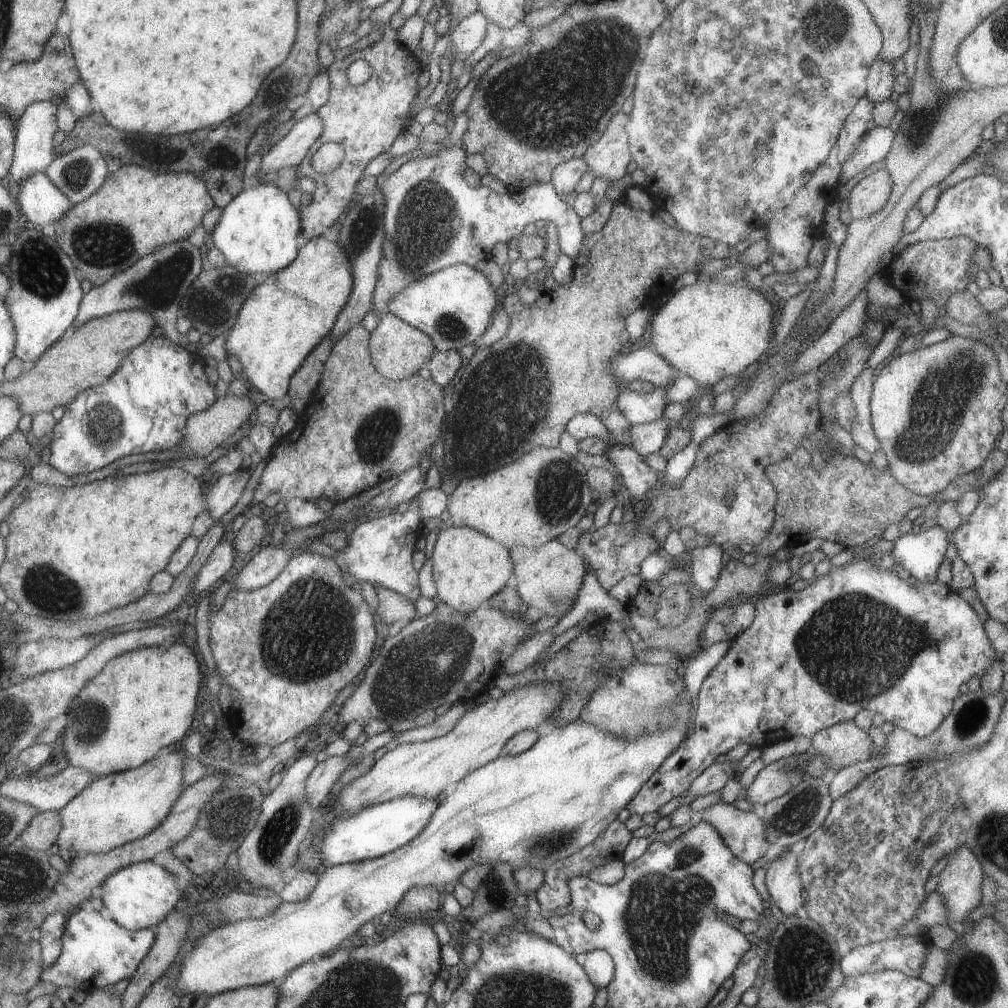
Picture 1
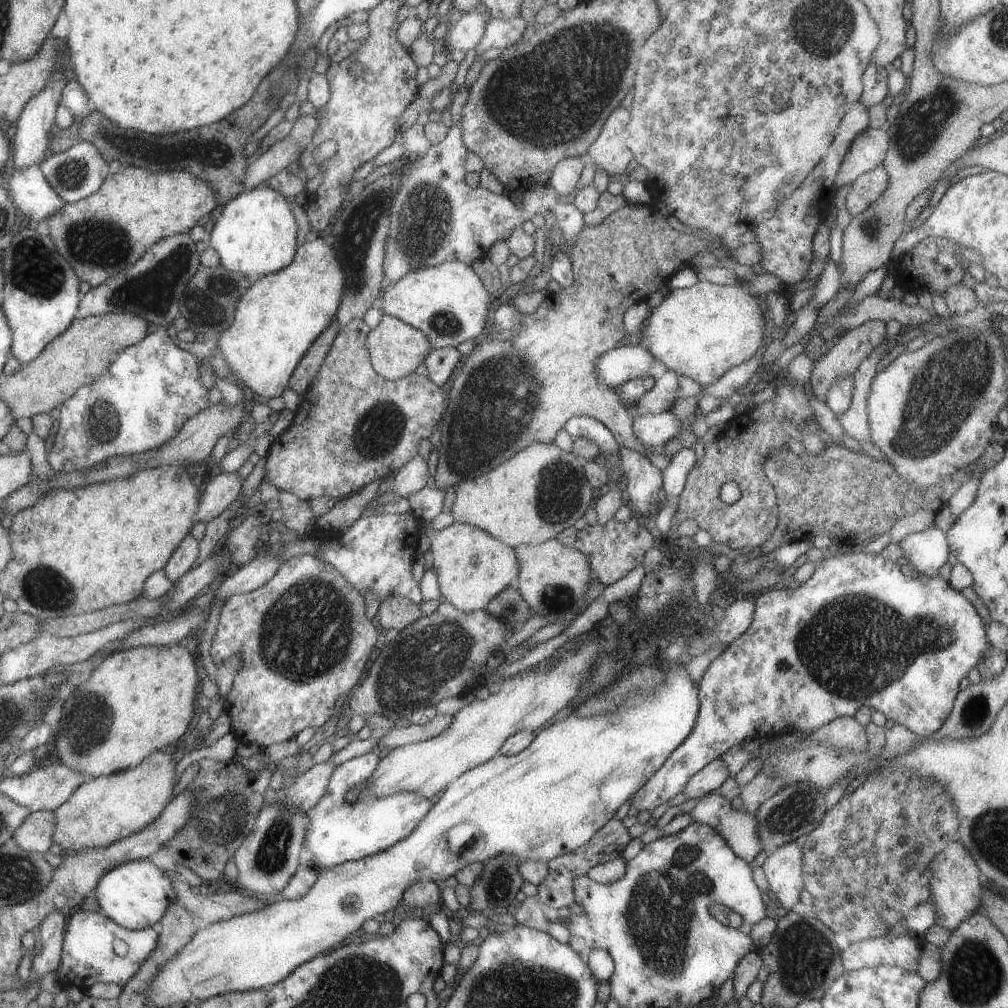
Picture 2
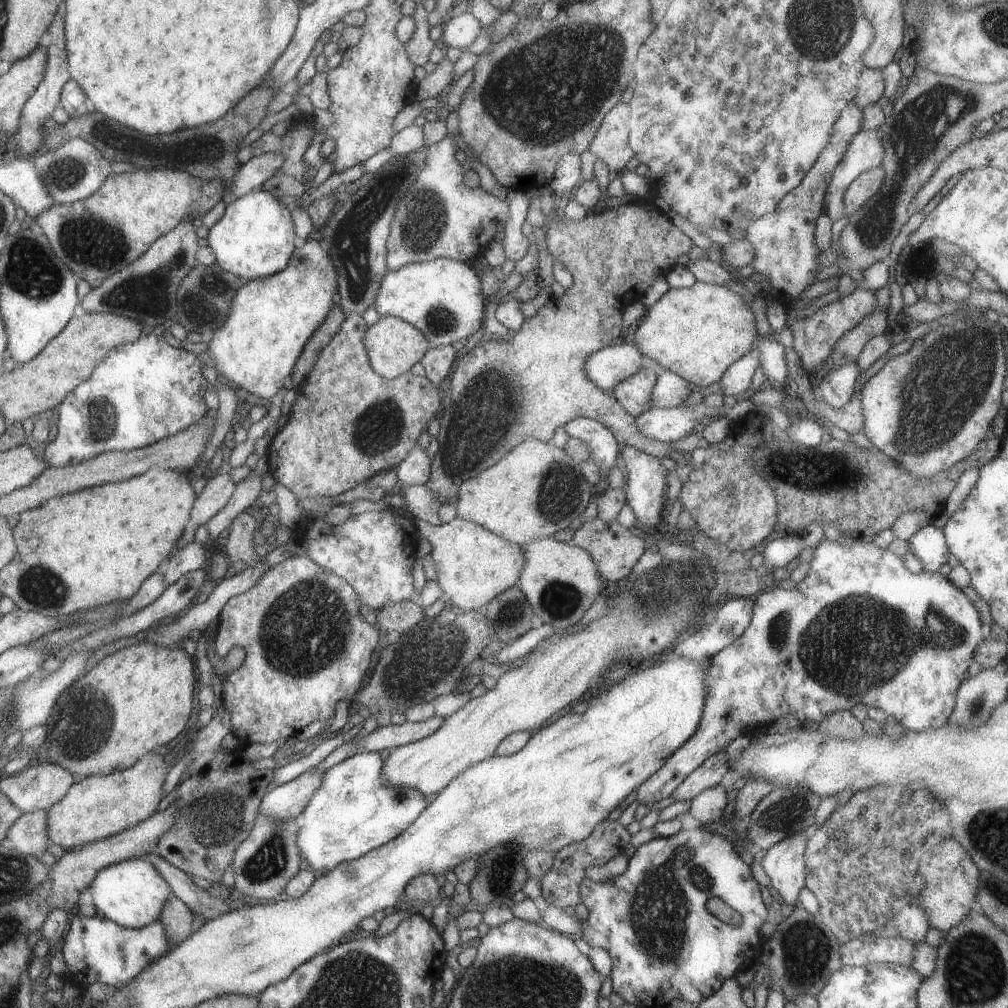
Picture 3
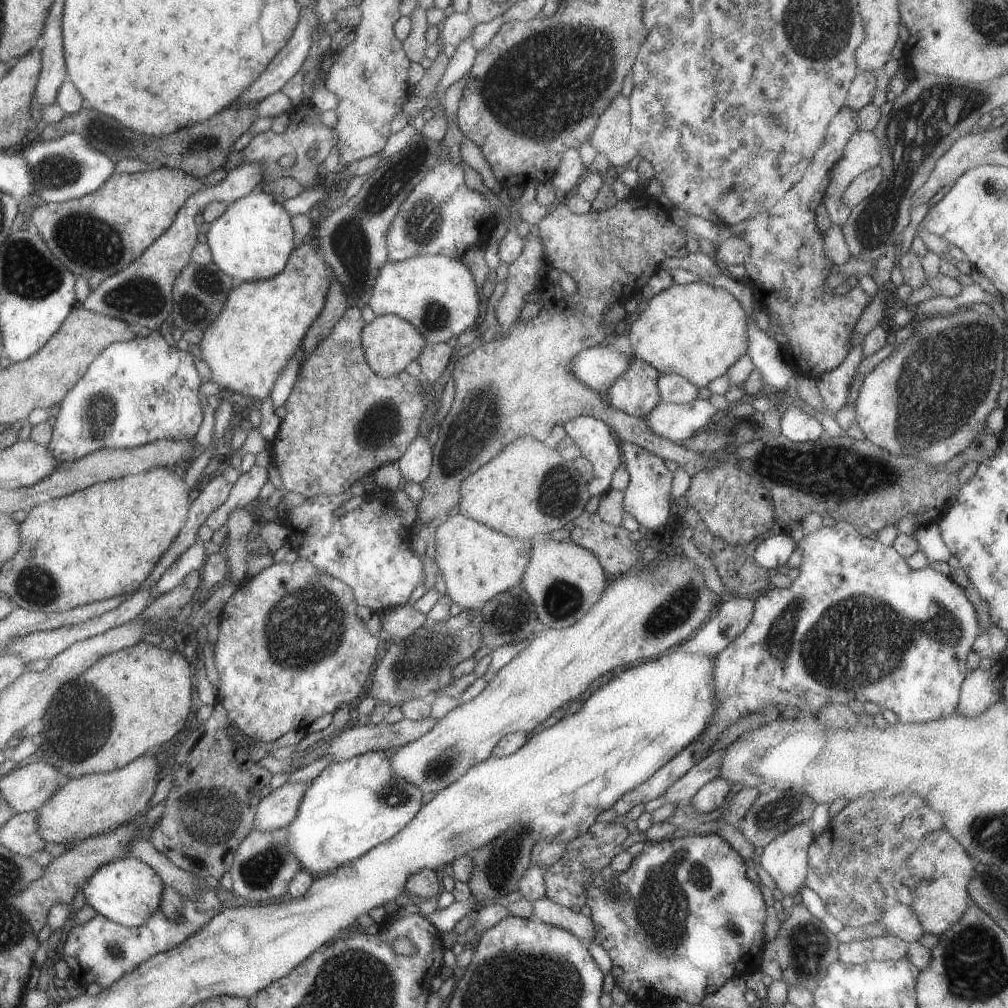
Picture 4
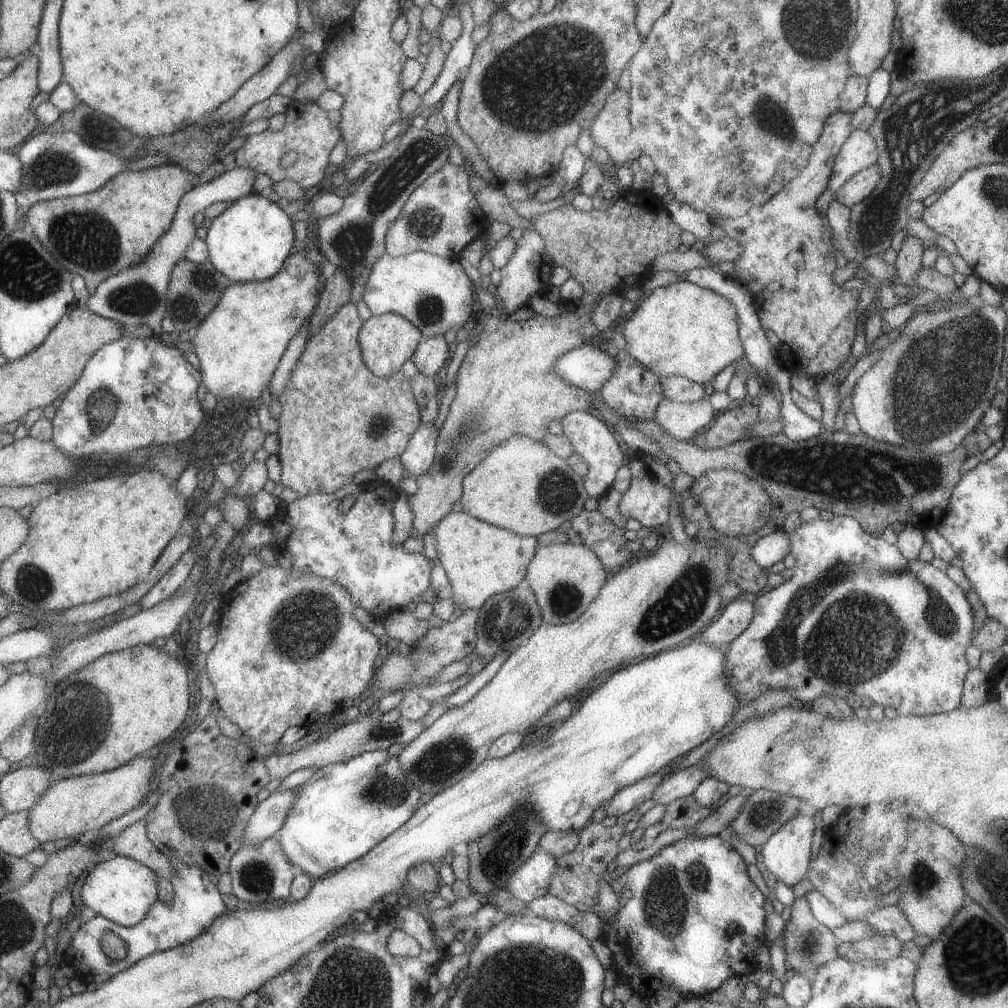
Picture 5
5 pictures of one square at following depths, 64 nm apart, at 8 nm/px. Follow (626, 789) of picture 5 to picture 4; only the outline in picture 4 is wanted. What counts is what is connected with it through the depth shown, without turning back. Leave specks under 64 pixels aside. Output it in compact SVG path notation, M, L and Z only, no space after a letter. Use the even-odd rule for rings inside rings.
M834 522L833 526L820 526L817 530L809 532L808 534L803 532L802 539L797 543L797 548L801 552L801 561L799 567L799 574L792 580L789 588L769 588L760 594L754 601L754 609L751 617L751 622L747 624L745 630L733 640L733 642L727 644L721 652L715 655L715 664L713 664L713 692L715 692L715 698L717 698L717 708L715 708L715 714L713 718L709 720L707 728L703 730L703 734L691 742L689 746L685 746L683 750L679 750L671 760L668 760L661 768L657 769L645 782L642 782L637 788L629 790L627 794L624 794L613 804L612 809L618 816L621 814L627 814L635 804L644 804L653 800L658 796L663 796L663 792L683 776L684 772L687 772L693 766L697 764L699 760L703 760L703 757L708 754L709 748L719 740L719 736L723 734L723 730L727 726L731 726L735 720L739 720L741 716L745 714L757 714L761 712L767 704L773 704L777 708L784 709L787 706L795 706L798 709L799 715L805 717L806 714L811 716L817 716L817 710L821 706L827 706L831 702L839 702L843 706L849 704L849 700L871 700L873 704L876 704L878 708L883 710L893 710L898 718L899 722L903 724L917 724L917 722L929 722L930 720L939 720L943 716L949 716L953 714L957 706L959 698L959 690L965 675L968 673L968 669L965 668L965 658L969 651L972 650L973 642L975 638L979 636L982 629L979 626L976 610L969 602L964 589L958 584L955 584L951 577L943 575L931 566L925 566L921 569L910 570L909 566L905 564L904 558L895 552L890 546L883 546L877 540L861 536L852 524L849 522Z

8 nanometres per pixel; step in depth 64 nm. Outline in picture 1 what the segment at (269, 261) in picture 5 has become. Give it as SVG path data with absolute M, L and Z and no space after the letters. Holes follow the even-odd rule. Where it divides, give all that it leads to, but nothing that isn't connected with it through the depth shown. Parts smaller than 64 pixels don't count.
M251 182L222 208L211 238L228 266L243 274L264 277L293 262L300 231L300 216L289 202L288 194L269 182Z

